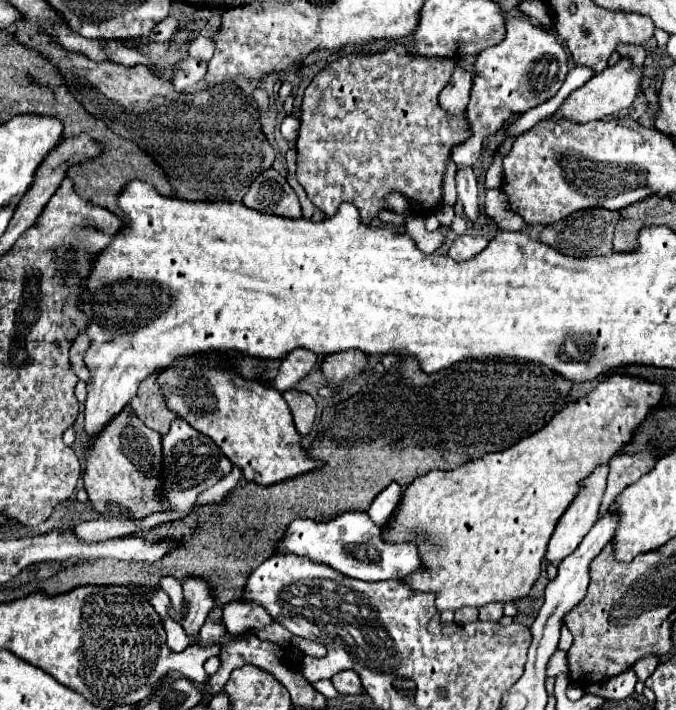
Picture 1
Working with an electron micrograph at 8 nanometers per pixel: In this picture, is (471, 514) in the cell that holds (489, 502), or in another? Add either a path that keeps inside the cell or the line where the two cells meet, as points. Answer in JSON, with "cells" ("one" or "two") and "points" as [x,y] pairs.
{"cells":"one","points":[[481,510]]}

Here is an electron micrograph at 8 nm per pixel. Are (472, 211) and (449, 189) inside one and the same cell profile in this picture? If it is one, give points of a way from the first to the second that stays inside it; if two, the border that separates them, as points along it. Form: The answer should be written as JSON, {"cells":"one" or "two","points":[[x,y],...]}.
{"cells":"two","points":[[458,199],[455,177],[459,169]]}

